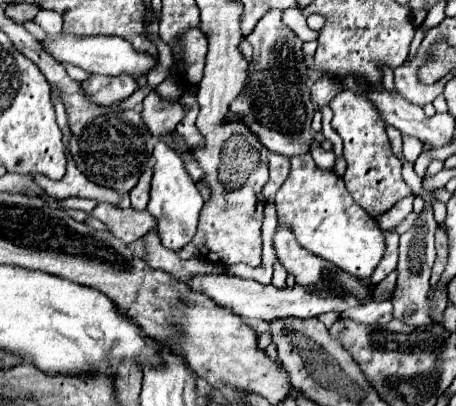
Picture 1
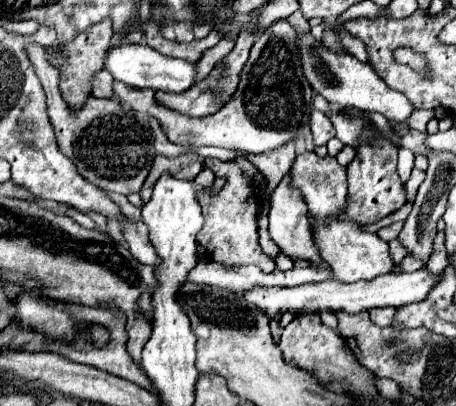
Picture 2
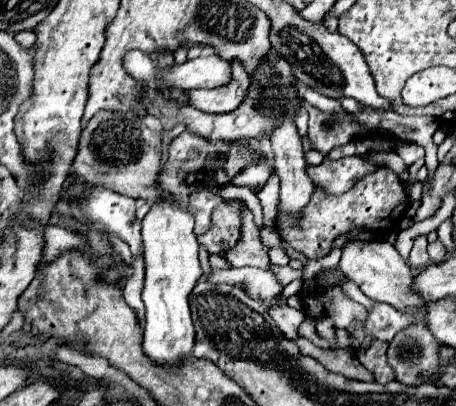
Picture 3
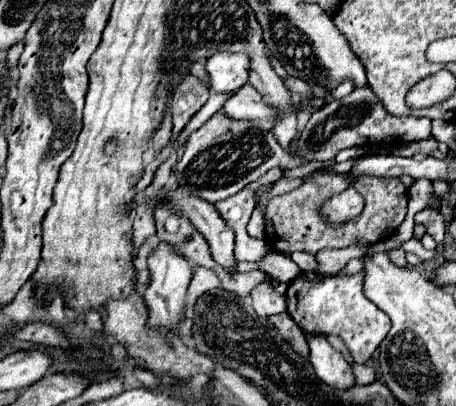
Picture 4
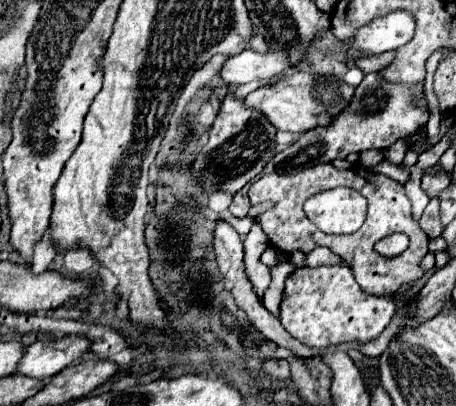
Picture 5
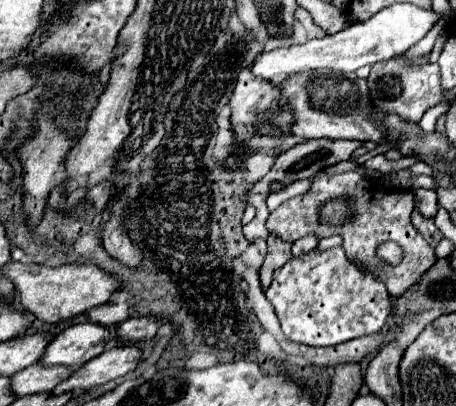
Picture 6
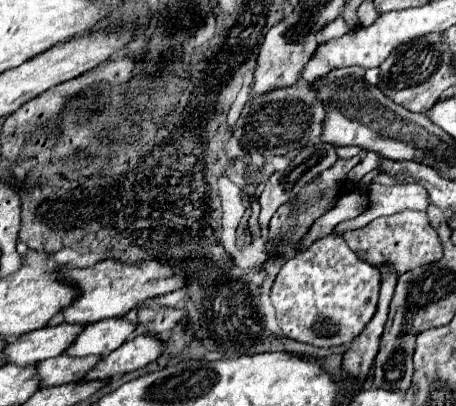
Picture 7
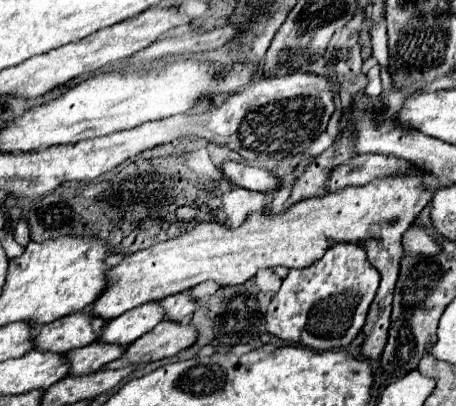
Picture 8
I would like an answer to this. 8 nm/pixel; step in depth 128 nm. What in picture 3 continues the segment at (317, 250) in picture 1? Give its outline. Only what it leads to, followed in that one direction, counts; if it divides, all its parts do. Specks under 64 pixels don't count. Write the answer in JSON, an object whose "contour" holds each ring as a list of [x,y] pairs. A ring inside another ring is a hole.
{"contour":[[[348,156],[340,160],[324,160],[318,166],[306,166],[306,172],[316,188],[324,190],[328,196],[336,196],[348,192],[356,180],[380,166],[382,164],[368,162],[358,156]],[[352,240],[342,248],[342,260],[338,268],[344,272],[346,278],[356,282],[360,290],[376,300],[386,302],[392,306],[398,306],[402,312],[420,312],[424,308],[424,300],[410,290],[412,284],[412,268],[402,260],[402,256],[396,252],[396,248],[390,242],[364,242],[364,240]]]}

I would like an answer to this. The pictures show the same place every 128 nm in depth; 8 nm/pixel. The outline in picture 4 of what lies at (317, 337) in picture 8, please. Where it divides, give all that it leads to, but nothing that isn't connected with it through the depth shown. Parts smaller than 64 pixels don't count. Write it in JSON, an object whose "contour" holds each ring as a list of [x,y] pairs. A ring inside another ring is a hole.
{"contour":[[[300,274],[288,284],[286,300],[288,300],[288,314],[304,332],[324,336],[338,334],[346,342],[354,362],[360,364],[364,364],[374,354],[374,350],[380,346],[380,342],[392,328],[388,314],[382,312],[362,294],[360,274],[354,276]]]}

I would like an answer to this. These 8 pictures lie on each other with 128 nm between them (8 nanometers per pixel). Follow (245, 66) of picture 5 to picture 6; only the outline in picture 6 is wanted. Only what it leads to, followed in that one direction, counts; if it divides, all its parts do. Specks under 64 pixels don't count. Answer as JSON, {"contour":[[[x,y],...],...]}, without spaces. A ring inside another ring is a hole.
{"contour":[[[392,4],[372,18],[364,22],[356,22],[342,32],[336,32],[332,36],[324,36],[320,40],[310,40],[302,46],[286,46],[276,48],[270,52],[260,52],[254,62],[248,64],[248,70],[252,70],[254,76],[264,78],[272,84],[278,84],[280,80],[288,78],[290,74],[312,70],[312,68],[334,68],[340,72],[354,72],[360,66],[376,64],[382,60],[390,60],[402,52],[406,52],[410,46],[414,46],[418,40],[426,36],[426,32],[432,28],[432,24],[438,20],[438,16],[432,10],[422,10],[412,4]]]}

